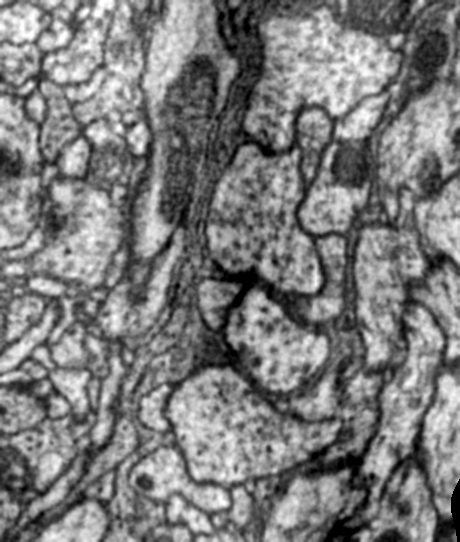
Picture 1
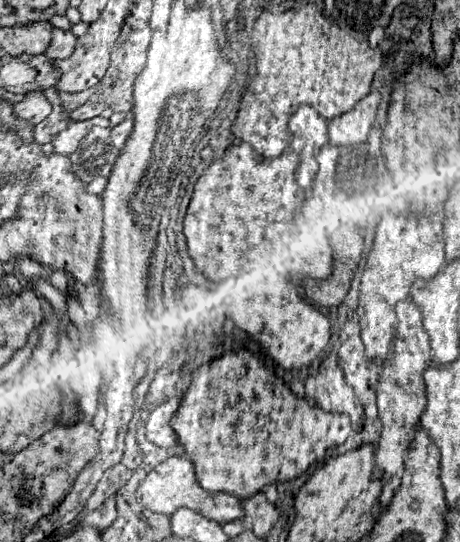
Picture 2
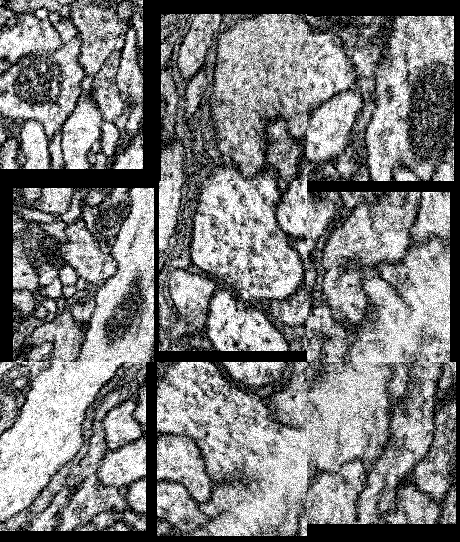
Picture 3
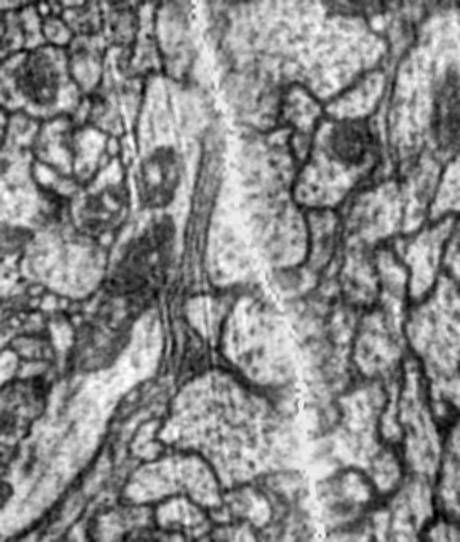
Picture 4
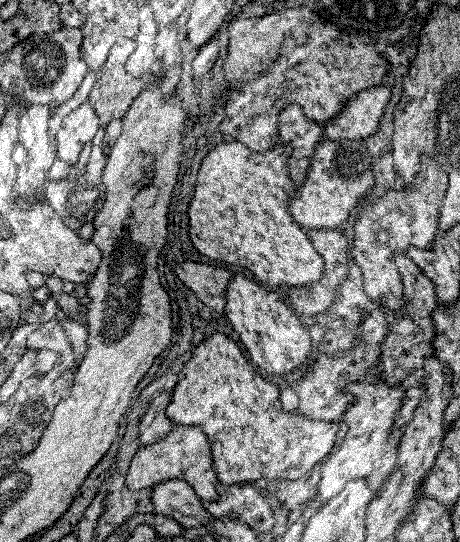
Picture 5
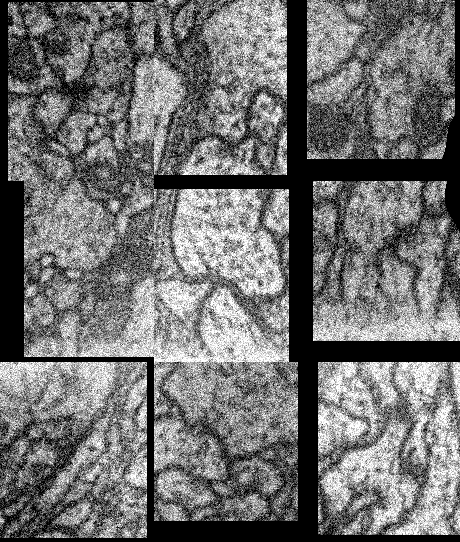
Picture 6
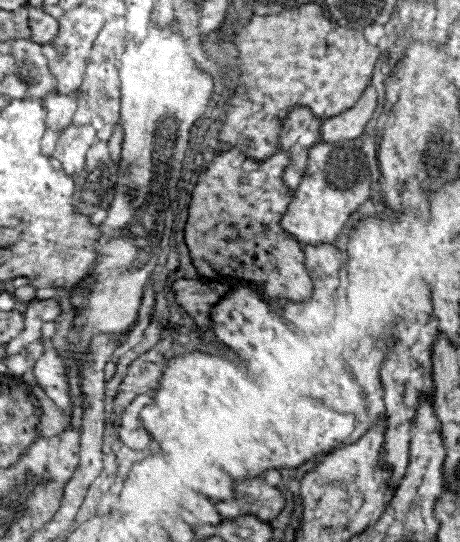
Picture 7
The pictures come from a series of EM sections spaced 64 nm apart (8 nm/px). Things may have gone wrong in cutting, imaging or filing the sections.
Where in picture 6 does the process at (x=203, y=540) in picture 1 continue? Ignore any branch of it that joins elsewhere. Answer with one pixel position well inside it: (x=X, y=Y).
(x=241, y=511)

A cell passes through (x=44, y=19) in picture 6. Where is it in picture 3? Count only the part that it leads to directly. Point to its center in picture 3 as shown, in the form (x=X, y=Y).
(x=66, y=30)

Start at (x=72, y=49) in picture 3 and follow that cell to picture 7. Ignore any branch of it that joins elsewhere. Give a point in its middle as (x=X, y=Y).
(x=16, y=69)

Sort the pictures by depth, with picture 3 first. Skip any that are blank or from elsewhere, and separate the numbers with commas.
3, 5, 4, 6, 7, 2, 1

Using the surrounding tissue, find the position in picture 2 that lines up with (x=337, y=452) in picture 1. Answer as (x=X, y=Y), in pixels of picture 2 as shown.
(x=353, y=447)

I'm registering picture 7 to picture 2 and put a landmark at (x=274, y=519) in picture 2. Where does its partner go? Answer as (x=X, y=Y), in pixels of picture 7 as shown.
(x=277, y=505)

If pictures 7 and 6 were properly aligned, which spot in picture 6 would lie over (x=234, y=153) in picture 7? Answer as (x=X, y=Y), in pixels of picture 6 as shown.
(x=214, y=140)

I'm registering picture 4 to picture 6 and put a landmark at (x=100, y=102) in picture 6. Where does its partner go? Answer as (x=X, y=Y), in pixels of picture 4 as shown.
(x=112, y=115)

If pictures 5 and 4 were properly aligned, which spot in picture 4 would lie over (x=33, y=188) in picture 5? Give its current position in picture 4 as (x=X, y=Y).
(x=50, y=203)

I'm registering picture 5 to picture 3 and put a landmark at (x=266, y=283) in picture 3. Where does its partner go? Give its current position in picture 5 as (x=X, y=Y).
(x=279, y=268)

